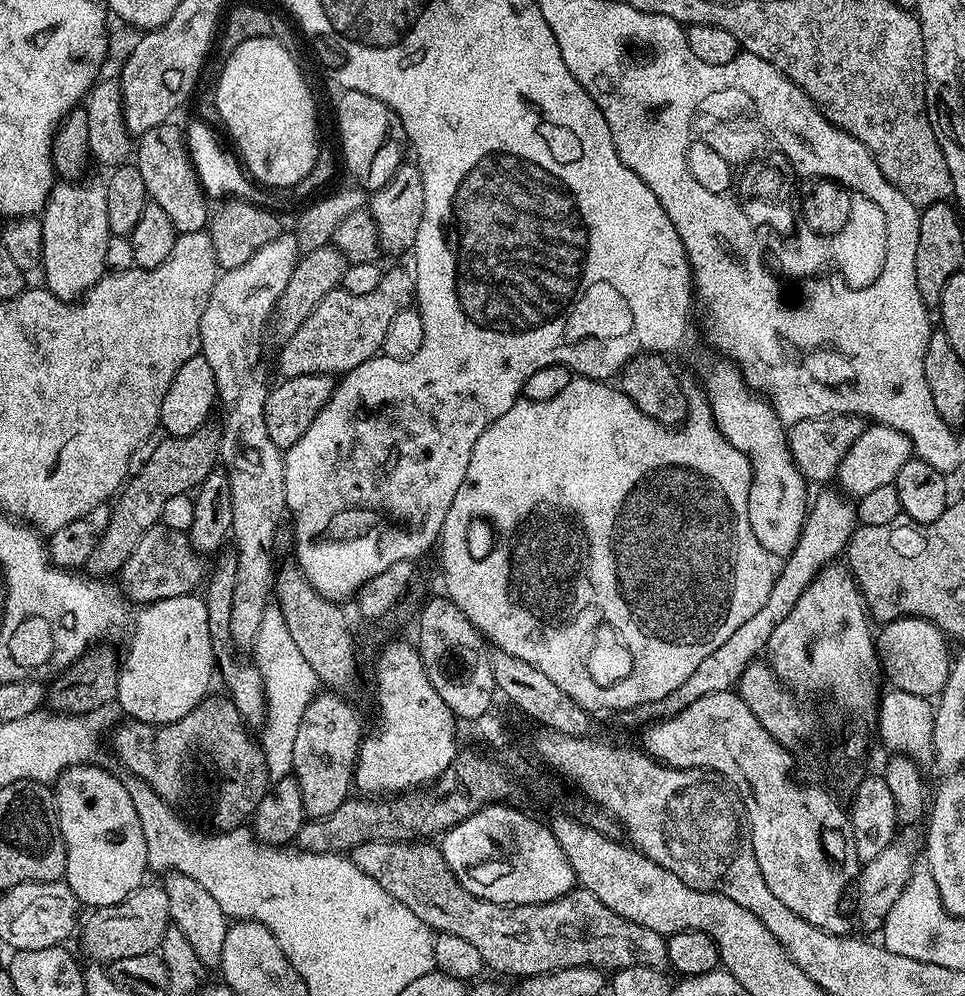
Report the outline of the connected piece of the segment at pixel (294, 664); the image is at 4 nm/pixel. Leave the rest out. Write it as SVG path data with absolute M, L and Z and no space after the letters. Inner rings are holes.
M270 606L266 614L262 614L262 626L258 626L254 651L254 662L264 679L268 707L268 717L264 719L258 743L264 750L269 775L274 778L290 776L294 766L294 738L298 735L298 726L302 726L302 714L306 714L306 706L310 706L316 697L318 681L314 670L310 670L306 658L302 658L298 651L294 638L290 638L286 618L278 607Z

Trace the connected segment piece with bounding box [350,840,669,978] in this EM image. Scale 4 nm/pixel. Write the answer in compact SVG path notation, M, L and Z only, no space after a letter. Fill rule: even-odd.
M368 840L352 849L350 859L362 874L366 874L368 879L389 892L411 912L418 914L418 918L422 918L422 922L426 922L429 928L437 933L458 934L458 938L466 938L466 942L471 942L478 954L482 954L485 969L493 968L494 971L501 972L496 973L501 977L540 976L543 972L557 972L563 968L619 970L639 964L661 970L669 967L666 937L646 926L638 926L638 922L622 918L622 914L610 910L610 906L602 906L594 894L582 887L573 887L565 896L545 904L495 904L470 894L470 890L466 890L466 886L454 878L450 866L446 866L446 858L432 842Z

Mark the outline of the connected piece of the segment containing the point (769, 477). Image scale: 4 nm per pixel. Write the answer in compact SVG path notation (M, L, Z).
M788 444L774 446L772 456L764 458L762 464L752 467L752 485L748 499L748 517L750 530L754 530L754 538L762 542L773 558L786 558L796 548L800 540L800 528L804 525L806 509L810 500L804 475L796 468Z

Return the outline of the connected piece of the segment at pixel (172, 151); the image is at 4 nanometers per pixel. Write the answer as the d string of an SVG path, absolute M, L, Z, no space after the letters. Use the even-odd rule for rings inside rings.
M159 124L143 132L134 144L134 163L138 174L142 174L142 182L146 182L149 201L162 206L177 233L202 232L210 224L209 201L188 156L185 133L174 125Z

